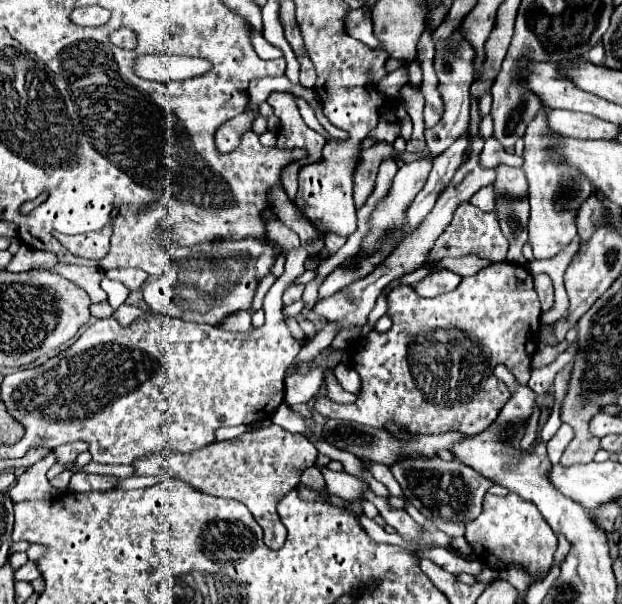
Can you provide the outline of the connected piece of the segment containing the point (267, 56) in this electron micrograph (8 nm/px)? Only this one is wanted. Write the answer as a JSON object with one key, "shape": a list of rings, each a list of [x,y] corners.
{"shape":[[[249,28],[249,30],[251,30],[253,50],[257,52],[257,56],[259,56],[261,60],[273,60],[273,58],[281,58],[281,56],[283,56],[283,52],[281,52],[279,48],[275,48],[273,44],[269,44],[269,42],[261,36],[261,32],[257,32],[257,30],[253,30],[253,28]]]}

